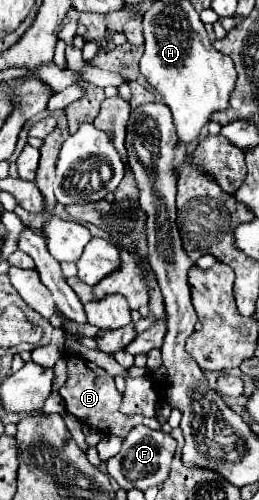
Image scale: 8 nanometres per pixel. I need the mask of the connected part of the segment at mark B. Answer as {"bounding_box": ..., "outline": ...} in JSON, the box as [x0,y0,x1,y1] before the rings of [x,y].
{"bounding_box":[58,355,160,437],"outline":[[[68,355],[68,379],[58,389],[58,393],[62,395],[62,399],[66,403],[66,409],[70,413],[74,413],[74,417],[78,417],[82,423],[86,423],[90,427],[96,427],[102,433],[108,433],[110,431],[112,435],[126,437],[128,431],[139,424],[152,427],[152,429],[160,429],[158,419],[148,419],[148,417],[139,414],[122,415],[118,411],[120,409],[120,403],[122,403],[122,393],[116,389],[114,377],[108,375],[98,365],[90,363],[90,361],[84,361],[84,359],[78,359],[78,357],[70,357]]]}

